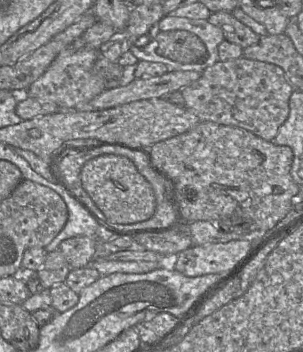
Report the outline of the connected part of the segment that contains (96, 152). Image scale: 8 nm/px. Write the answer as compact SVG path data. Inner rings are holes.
M105 143L96 147L88 147L84 150L68 154L59 163L58 172L67 185L74 189L81 189L82 183L80 172L83 165L89 160L105 154L114 154L129 158L140 172L140 169L136 164L137 158L142 158L142 156L135 155L122 148L115 148L115 146L112 146L112 143Z

